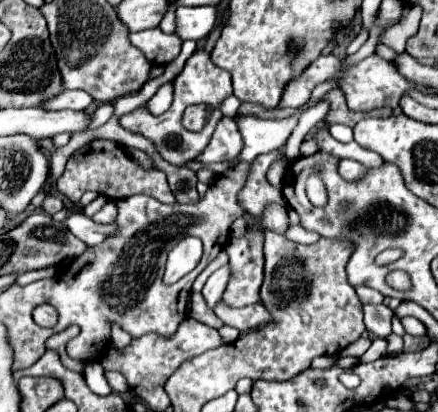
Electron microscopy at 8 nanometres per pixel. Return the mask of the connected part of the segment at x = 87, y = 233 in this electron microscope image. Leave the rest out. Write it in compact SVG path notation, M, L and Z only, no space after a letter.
M74 211L68 215L68 219L64 221L66 227L84 243L88 245L100 245L102 241L106 241L106 237L110 237L110 233L118 231L118 223L110 223L110 225L100 225L94 223L90 217L86 217L82 211Z

